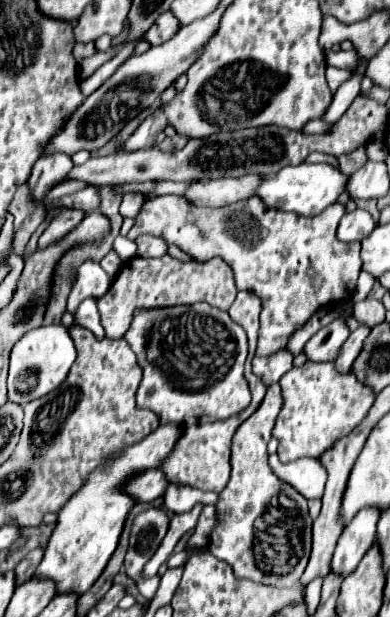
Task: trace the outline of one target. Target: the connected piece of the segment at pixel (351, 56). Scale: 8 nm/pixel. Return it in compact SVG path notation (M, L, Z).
M329 51L327 53L327 65L333 65L333 67L339 67L339 69L349 69L353 65L357 65L357 55L355 51Z

